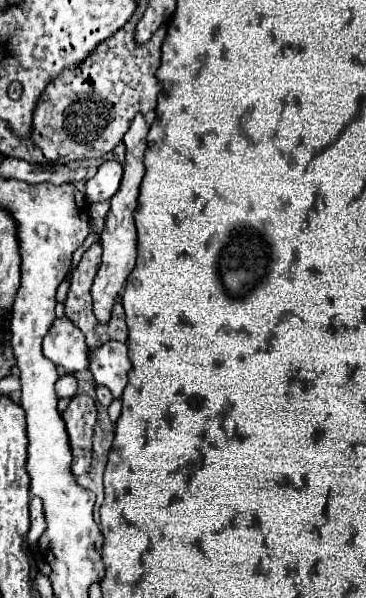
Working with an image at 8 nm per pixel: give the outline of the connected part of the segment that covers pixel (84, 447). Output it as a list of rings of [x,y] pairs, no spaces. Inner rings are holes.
[[[74,396],[68,408],[62,412],[72,448],[72,472],[74,476],[88,474],[92,466],[92,436],[96,426],[96,404],[90,396]]]

